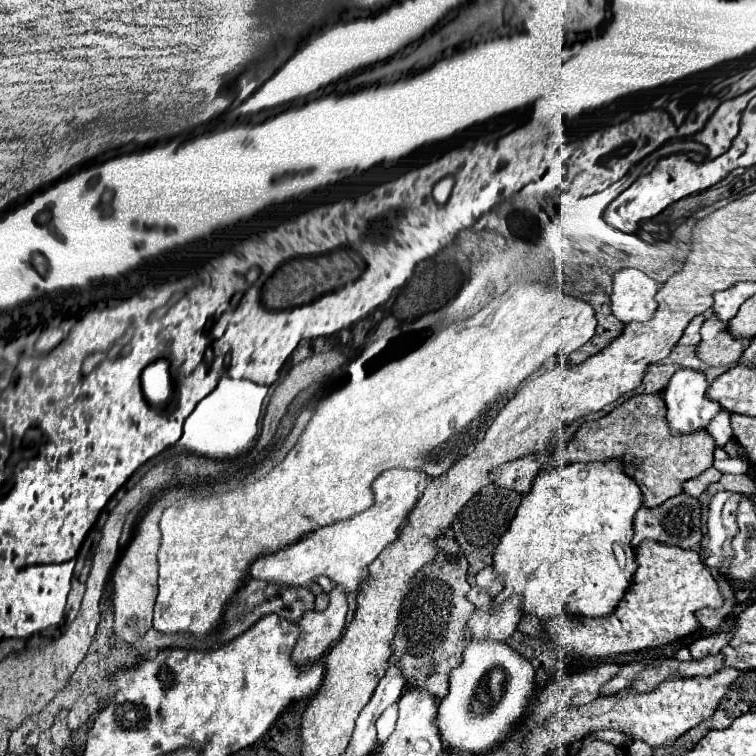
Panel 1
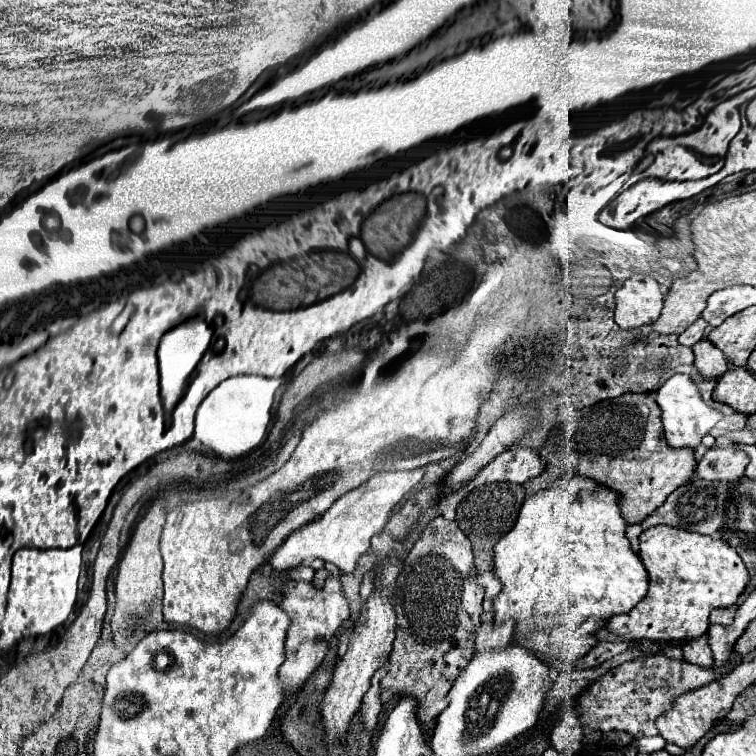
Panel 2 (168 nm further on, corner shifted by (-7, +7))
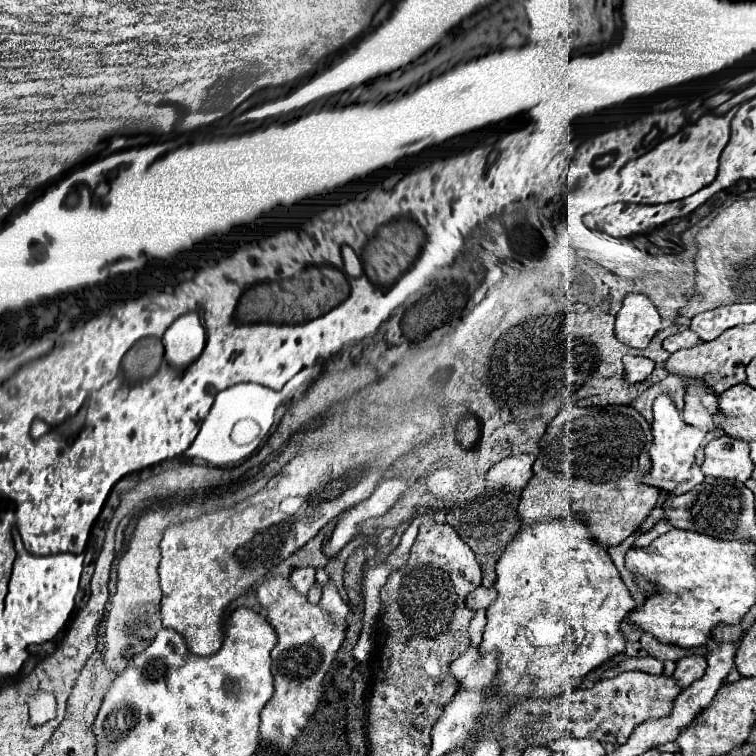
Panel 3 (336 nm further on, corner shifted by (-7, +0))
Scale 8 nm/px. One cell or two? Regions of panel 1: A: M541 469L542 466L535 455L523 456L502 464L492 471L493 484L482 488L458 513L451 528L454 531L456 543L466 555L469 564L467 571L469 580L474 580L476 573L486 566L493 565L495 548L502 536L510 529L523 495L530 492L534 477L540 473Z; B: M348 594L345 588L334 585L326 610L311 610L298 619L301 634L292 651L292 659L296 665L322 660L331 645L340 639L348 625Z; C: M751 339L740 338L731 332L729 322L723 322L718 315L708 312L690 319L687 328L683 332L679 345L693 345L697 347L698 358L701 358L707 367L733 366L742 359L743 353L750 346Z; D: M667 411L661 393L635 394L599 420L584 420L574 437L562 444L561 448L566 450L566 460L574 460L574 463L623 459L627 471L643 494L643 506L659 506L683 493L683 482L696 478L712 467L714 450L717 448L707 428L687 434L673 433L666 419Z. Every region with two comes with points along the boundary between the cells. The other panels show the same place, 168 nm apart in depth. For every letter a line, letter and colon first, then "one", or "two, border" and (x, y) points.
A: two, border (493, 483), (495, 482), (523, 494)
B: one
C: two, border (706, 315), (701, 323), (699, 330), (700, 338), (696, 344), (697, 346)
D: one

